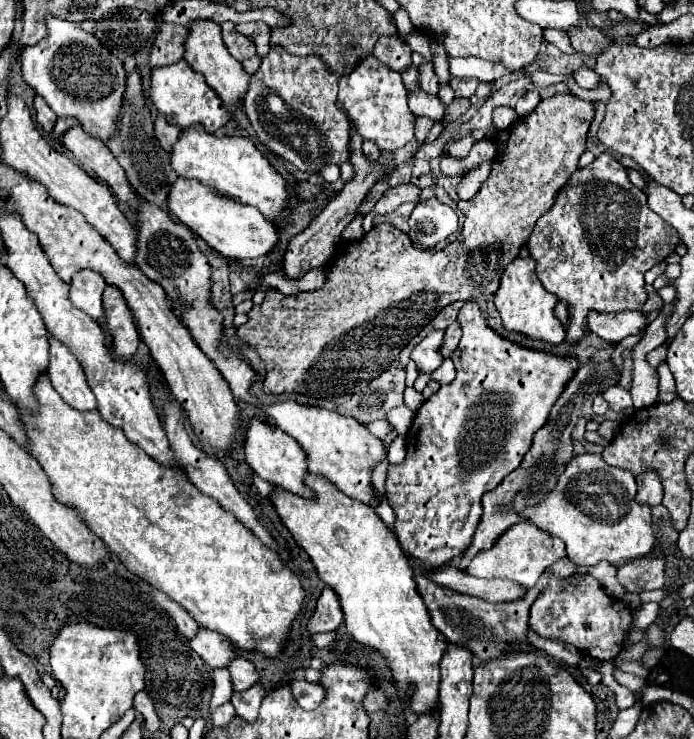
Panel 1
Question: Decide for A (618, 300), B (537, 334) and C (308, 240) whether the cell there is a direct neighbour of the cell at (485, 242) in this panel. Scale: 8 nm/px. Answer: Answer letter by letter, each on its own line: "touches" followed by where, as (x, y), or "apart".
A: touches (550, 208)
B: touches (503, 273)
C: touches (333, 253)

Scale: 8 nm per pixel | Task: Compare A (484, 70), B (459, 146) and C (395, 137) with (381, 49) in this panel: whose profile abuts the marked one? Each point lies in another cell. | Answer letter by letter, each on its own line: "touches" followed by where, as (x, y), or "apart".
A: apart
B: apart
C: touches (385, 64)

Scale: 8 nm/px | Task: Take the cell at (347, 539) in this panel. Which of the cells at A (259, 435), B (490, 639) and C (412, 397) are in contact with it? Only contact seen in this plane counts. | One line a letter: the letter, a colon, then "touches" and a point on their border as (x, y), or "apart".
A: touches (299, 494)
B: touches (427, 609)
C: apart

